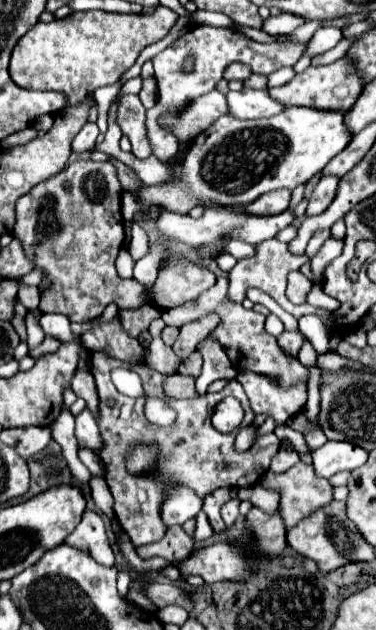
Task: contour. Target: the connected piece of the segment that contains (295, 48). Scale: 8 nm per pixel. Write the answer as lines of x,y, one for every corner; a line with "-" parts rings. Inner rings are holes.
193,25
185,35
181,35
167,49
163,49
159,55
155,55
153,67
155,67
159,97
157,97
155,107
147,109
147,121
145,121
147,139
151,143
153,155
159,157
161,161
167,161
173,155
177,155
177,151
179,151
177,139
169,131
161,129
157,125
157,119
165,111
179,111
195,97
211,91
215,87
215,83
223,77
223,71
229,63
243,61
243,63
251,65
253,73
273,73
282,67
294,66
307,48
307,43
292,43
288,35
281,35
277,43
255,43
253,39
239,35
231,29
221,29
221,27
213,27
213,25
-
187,57
193,57
191,71
183,69

